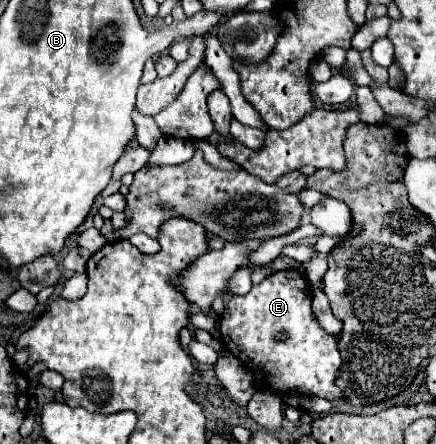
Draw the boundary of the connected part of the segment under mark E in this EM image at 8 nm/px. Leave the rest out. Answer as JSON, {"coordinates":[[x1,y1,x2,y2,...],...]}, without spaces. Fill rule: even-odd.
{"coordinates":[[296,269,276,271,260,285,242,297,232,297,224,303,224,317,220,317,220,335,226,349,238,357,252,373,258,389,272,389,274,393,316,395,322,399,338,399,342,391,334,385,334,377,342,365,336,337,324,333,310,307,312,295,304,275],[286,333,286,341,276,341,272,335]]}

